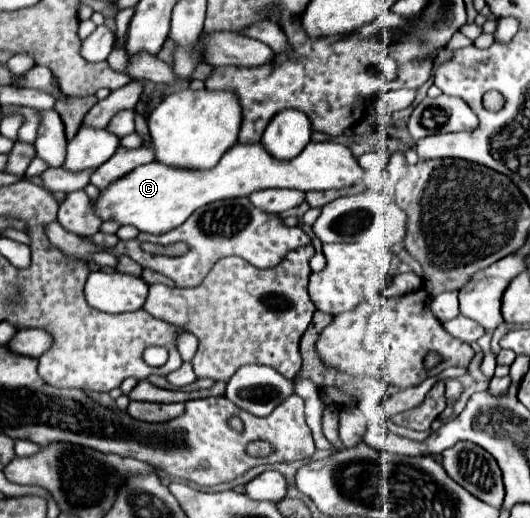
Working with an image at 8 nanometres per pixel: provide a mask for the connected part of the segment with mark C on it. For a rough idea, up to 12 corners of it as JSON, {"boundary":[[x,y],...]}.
{"boundary":[[234,144],[210,170],[156,160],[110,184],[102,220],[162,234],[216,200],[266,188],[346,188],[350,148],[292,160]]}

